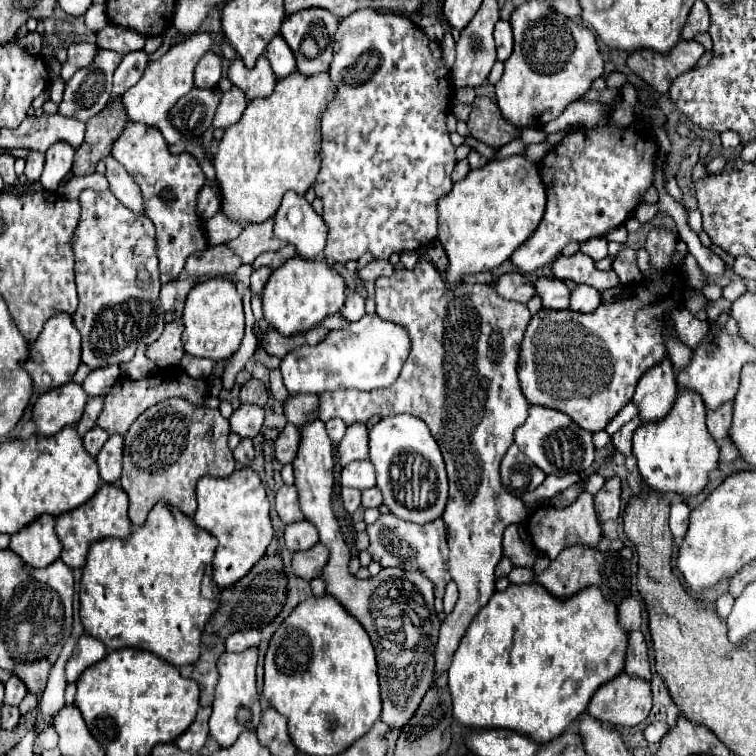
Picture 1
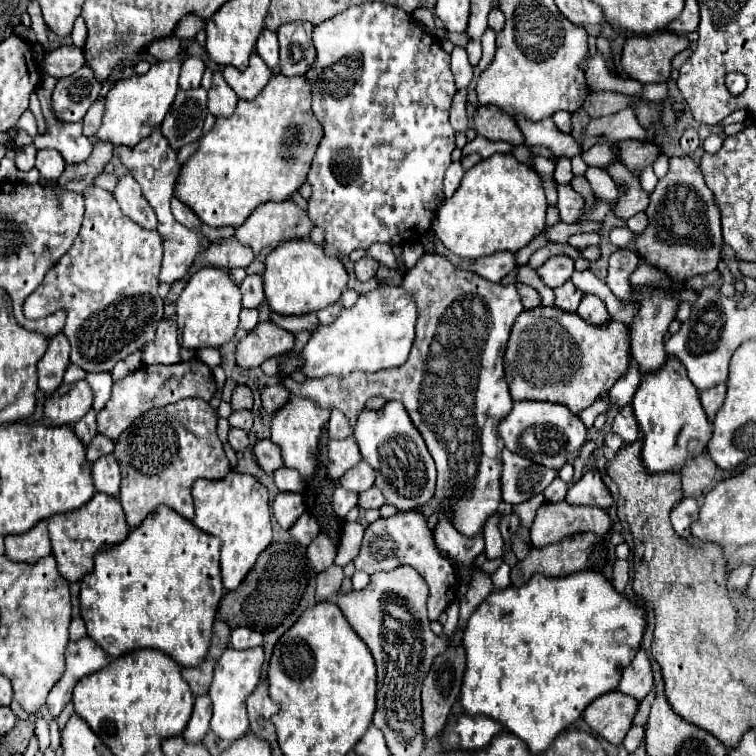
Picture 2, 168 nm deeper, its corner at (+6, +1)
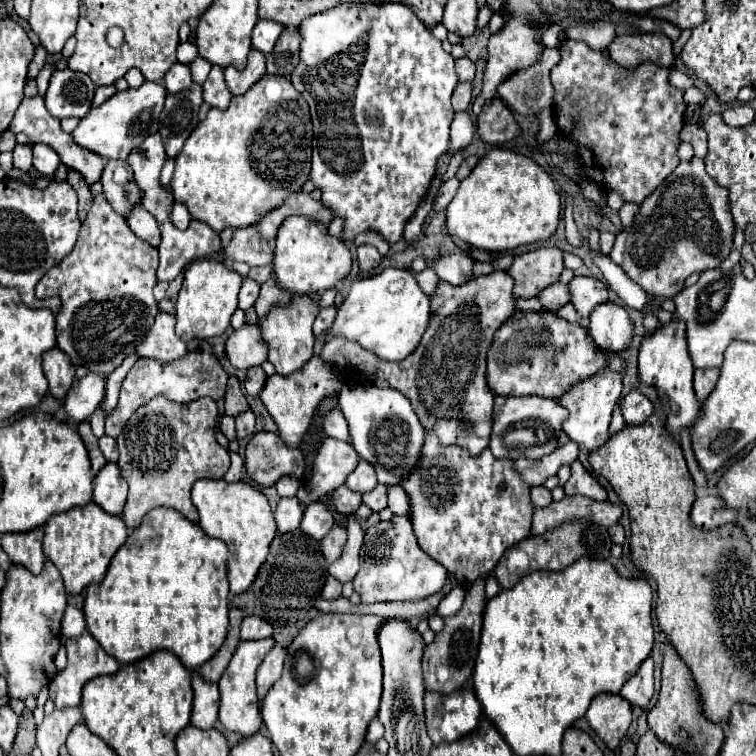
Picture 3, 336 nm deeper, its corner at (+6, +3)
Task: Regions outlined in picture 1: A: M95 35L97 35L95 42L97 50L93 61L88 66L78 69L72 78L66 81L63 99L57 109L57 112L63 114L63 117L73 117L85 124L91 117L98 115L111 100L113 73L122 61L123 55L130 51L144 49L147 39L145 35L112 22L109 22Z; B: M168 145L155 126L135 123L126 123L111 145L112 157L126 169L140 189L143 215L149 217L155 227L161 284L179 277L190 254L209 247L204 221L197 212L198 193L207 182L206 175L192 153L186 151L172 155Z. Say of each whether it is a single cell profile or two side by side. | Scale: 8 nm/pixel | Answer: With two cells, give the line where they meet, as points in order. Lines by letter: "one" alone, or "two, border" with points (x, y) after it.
A: two, border (97, 48), (109, 48), (123, 54)
B: one

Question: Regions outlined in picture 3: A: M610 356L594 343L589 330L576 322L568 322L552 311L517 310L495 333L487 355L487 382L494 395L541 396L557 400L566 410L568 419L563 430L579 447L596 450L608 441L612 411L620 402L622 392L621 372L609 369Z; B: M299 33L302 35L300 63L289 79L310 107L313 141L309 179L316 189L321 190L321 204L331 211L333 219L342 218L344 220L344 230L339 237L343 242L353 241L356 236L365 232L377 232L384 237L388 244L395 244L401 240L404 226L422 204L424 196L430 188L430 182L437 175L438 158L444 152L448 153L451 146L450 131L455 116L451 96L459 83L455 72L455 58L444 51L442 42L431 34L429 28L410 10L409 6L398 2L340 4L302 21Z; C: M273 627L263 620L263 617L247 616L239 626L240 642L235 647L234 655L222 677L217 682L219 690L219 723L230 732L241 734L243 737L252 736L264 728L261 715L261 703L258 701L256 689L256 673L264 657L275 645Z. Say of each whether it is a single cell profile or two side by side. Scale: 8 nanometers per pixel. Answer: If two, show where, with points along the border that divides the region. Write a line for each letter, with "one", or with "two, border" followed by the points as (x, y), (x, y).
A: two, border (608, 369), (603, 369), (588, 379), (578, 382), (565, 394), (556, 399)
B: one
C: two, border (270, 637), (255, 639), (241, 641)

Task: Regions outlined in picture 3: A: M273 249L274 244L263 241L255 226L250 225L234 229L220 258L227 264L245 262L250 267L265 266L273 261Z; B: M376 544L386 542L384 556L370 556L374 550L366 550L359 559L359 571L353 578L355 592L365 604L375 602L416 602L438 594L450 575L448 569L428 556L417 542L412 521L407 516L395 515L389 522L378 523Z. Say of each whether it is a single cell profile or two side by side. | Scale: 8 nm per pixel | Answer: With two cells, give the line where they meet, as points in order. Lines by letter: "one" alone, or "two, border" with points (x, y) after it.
A: one
B: one

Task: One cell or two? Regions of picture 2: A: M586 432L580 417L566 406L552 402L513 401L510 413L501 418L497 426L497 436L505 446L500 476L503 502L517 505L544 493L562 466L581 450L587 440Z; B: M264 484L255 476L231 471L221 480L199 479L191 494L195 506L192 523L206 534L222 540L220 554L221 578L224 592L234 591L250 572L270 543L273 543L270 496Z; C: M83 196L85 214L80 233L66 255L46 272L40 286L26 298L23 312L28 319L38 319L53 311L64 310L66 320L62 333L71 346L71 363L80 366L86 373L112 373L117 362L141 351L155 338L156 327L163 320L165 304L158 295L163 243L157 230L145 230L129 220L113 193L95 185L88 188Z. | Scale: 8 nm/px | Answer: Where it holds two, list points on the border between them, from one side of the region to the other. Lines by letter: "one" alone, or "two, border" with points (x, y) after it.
A: two, border (505, 449), (531, 459), (536, 463), (552, 467), (557, 471)
B: one
C: one

